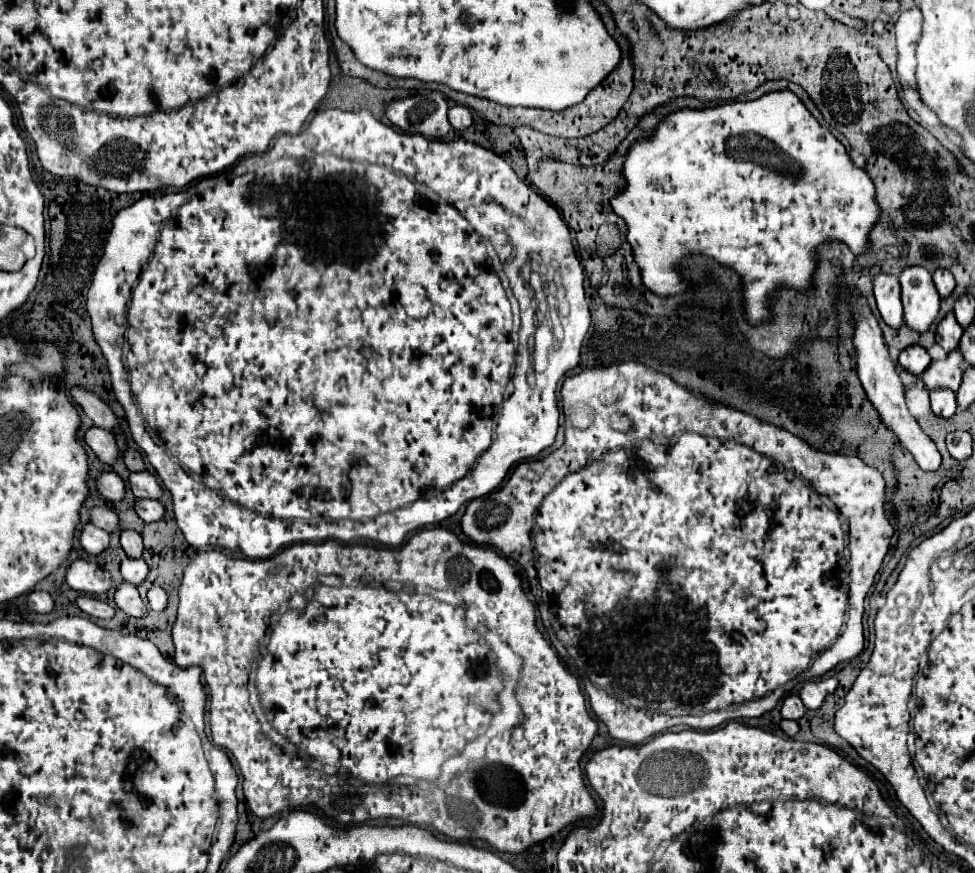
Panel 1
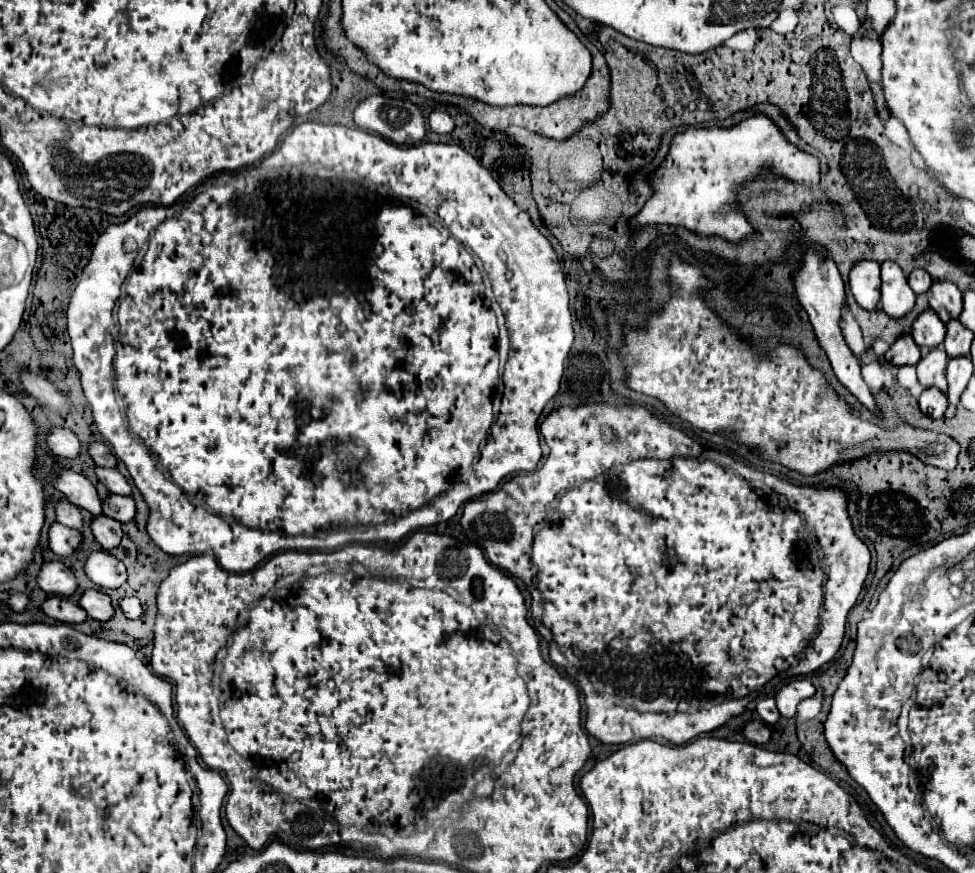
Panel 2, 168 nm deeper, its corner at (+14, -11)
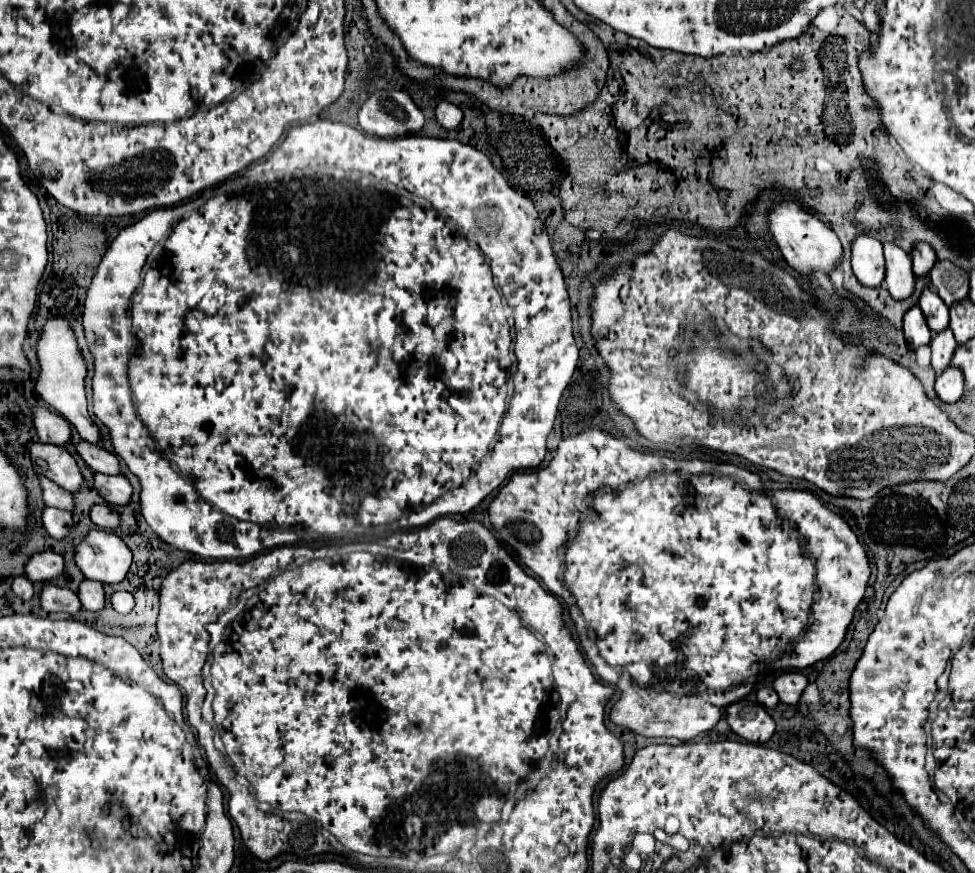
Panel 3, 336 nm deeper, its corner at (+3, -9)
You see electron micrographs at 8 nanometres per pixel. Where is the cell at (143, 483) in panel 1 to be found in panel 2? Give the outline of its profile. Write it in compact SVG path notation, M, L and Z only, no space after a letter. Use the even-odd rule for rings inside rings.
M96 467L96 475L98 475L100 483L104 483L104 485L106 485L106 489L108 489L110 493L132 497L132 487L128 485L126 477L124 477L118 469L104 469L104 467Z

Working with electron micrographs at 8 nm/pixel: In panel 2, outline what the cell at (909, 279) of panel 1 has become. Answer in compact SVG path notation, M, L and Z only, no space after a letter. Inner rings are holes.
M884 261L882 263L882 299L880 299L884 313L890 319L898 321L912 311L914 303L916 303L916 293L910 289L908 277L904 275L904 271L896 263Z

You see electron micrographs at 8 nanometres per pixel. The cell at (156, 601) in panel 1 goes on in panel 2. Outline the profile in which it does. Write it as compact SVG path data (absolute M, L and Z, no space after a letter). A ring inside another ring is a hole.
M128 597L128 599L122 599L120 601L120 609L124 611L124 615L128 619L138 619L142 615L142 605L136 597Z

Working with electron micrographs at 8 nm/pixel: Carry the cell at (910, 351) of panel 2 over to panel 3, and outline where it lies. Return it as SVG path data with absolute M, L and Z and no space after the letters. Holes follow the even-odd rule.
M913 305L905 317L903 317L903 331L905 331L905 339L907 345L911 349L917 349L919 345L925 345L931 341L931 329L925 321L925 315L921 313L919 305Z

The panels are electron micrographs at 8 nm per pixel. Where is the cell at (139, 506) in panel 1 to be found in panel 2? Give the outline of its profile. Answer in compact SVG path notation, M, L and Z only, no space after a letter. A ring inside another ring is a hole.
M108 495L108 501L104 501L104 515L120 521L130 523L136 517L136 503L132 497L120 497L120 495Z

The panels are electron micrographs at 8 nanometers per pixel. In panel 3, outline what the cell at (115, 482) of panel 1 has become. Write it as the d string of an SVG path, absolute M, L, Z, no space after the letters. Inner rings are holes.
M33 443L29 455L33 461L33 469L37 473L43 473L45 477L55 481L59 487L67 489L69 493L81 489L83 475L65 447L49 445L49 443Z

